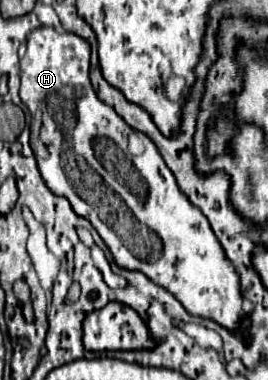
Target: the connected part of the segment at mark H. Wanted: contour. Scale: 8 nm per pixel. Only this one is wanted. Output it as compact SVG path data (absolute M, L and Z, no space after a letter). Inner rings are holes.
M39 27L39 29L31 31L27 37L27 51L21 59L21 91L19 91L19 95L21 95L21 101L29 107L31 115L35 115L37 111L41 113L39 139L47 149L47 157L45 159L37 157L37 165L39 165L43 181L55 195L63 195L65 199L69 199L69 203L77 215L81 215L93 223L93 227L97 229L97 233L101 235L105 245L109 247L109 251L119 267L137 269L137 271L145 273L153 283L171 291L191 315L213 319L219 325L237 331L241 327L241 319L245 317L245 311L243 311L243 297L239 293L239 275L237 275L235 267L225 257L223 247L217 241L215 233L211 231L207 217L197 207L193 207L187 201L187 197L179 191L173 173L165 165L163 157L159 155L159 151L155 149L151 139L147 135L141 135L139 131L131 129L123 121L123 117L119 117L115 113L115 109L111 109L111 105L103 105L103 101L99 101L99 97L91 85L91 79L89 79L89 55L91 55L89 43L85 39L77 37L75 33L57 31L53 27ZM67 135L71 135L71 143L67 141L67 145L65 145Z

